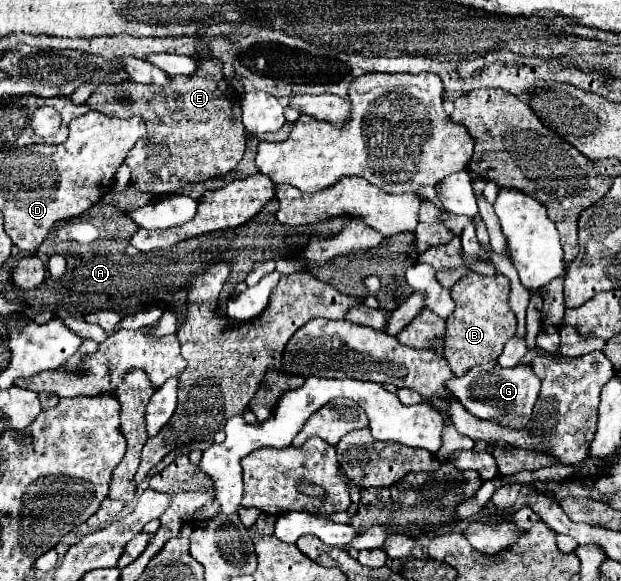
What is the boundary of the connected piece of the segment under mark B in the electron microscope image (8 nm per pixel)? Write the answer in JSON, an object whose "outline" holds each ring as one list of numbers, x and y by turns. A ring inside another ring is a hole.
{"outline":[[475,272,465,274,453,288,451,296,457,302,455,312,447,320,445,360,455,376,463,376,469,368,485,362,495,362,505,342,515,334,515,314,509,306,511,282,503,274,481,276]]}

